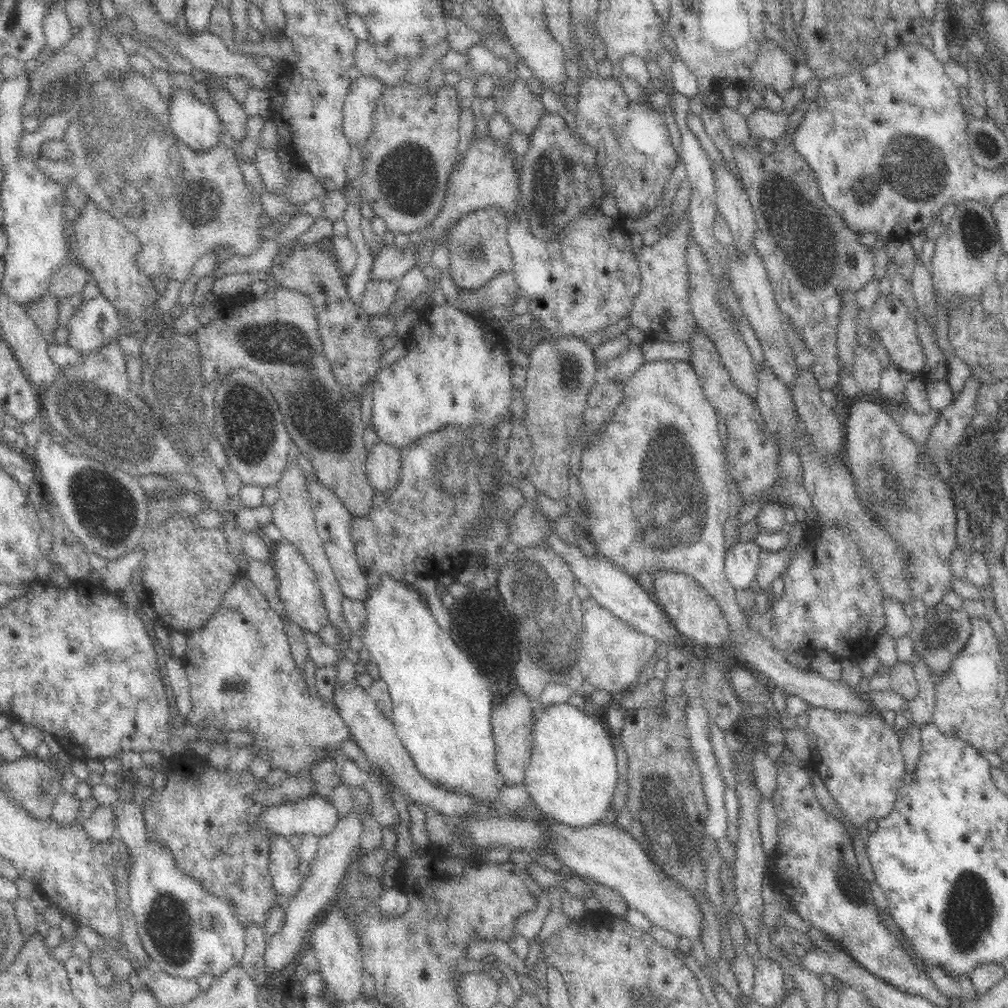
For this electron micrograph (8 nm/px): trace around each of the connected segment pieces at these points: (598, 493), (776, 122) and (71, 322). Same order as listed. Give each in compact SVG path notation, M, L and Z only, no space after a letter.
M646 361L642 366L639 366L639 369L628 379L628 382L623 388L622 400L618 408L614 410L612 416L610 416L598 430L594 430L594 434L592 434L590 440L583 445L581 452L580 466L576 478L578 479L578 485L582 489L582 492L584 492L586 504L577 507L588 519L588 530L585 532L586 536L588 536L598 555L606 558L620 571L628 573L635 581L638 580L637 577L642 573L670 572L690 576L717 603L717 606L723 612L730 630L733 633L733 637L737 640L738 659L745 660L748 662L750 668L757 670L757 672L763 676L761 682L768 682L772 690L779 686L789 692L790 695L798 696L798 698L805 701L811 708L825 708L842 712L857 710L858 712L873 714L875 710L872 710L872 707L870 707L866 696L861 696L857 694L856 691L850 691L848 687L846 687L846 684L841 681L832 683L820 676L815 676L815 674L809 670L801 671L795 668L788 662L785 662L772 647L770 647L770 643L768 643L764 637L758 635L756 631L752 631L752 628L748 629L748 625L746 625L746 621L744 621L744 613L742 613L738 607L735 598L735 589L730 585L730 582L727 581L725 573L725 553L728 548L726 548L725 545L724 530L726 528L726 522L728 518L730 518L729 496L731 493L728 487L725 448L722 444L722 439L720 439L720 432L718 431L717 411L710 405L706 397L704 397L702 387L700 387L700 382L697 377L698 374L688 362Z
M765 104L756 107L750 116L746 117L748 133L754 139L766 139L774 141L782 137L786 132L789 116L781 112L773 112L766 108Z
M101 294L91 300L84 299L77 308L74 309L73 314L65 325L68 335L64 346L68 346L71 350L84 356L89 352L102 348L102 346L111 342L113 340L112 338L117 337L119 326L118 312L106 297Z

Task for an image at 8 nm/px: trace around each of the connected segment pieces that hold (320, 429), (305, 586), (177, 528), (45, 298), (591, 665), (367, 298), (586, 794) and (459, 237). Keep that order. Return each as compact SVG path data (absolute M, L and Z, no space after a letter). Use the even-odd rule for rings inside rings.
M276 286L255 295L240 308L230 308L222 316L214 315L193 337L199 352L202 388L207 384L216 388L234 371L244 370L258 377L274 395L291 442L310 461L319 483L332 489L351 516L366 517L375 490L365 469L368 450L362 433L365 427L360 411L361 394L356 400L342 394L334 368L324 354L308 297L297 290Z
M286 541L274 543L271 548L270 562L277 575L277 592L293 620L305 633L318 635L328 625L327 612L323 604L322 594L310 566L296 551L292 544Z
M176 518L176 520L170 520L168 524L164 524L162 528L158 528L158 530L153 530L151 526L146 527L146 532L144 532L144 536L141 540L142 549L144 549L144 553L146 553L146 560L142 562L139 569L142 570L142 579L144 580L143 587L146 588L146 592L148 592L148 600L154 605L154 611L158 613L158 617L162 619L162 625L166 626L169 630L182 631L183 629L188 629L190 632L196 630L202 626L211 616L216 612L216 610L221 606L224 594L232 587L235 586L235 583L239 580L247 578L245 572L243 572L243 564L241 562L235 562L233 557L230 555L230 552L227 548L226 541L226 532L227 529L224 530L197 530L194 528L195 518Z
M46 293L28 300L25 311L30 320L39 328L48 344L52 344L58 316L57 298Z
M591 597L582 600L582 632L579 633L578 667L583 681L595 691L604 691L612 702L638 684L650 660L657 659L657 644L652 637L630 627Z
M373 279L367 284L362 295L360 307L370 318L383 316L384 312L390 308L397 293L398 280L378 280Z
M568 703L554 704L554 706L535 704L532 746L523 778L524 787L533 801L534 808L547 818L578 828L605 819L618 780L614 752L614 745L603 719L594 714L586 715L582 707Z
M498 207L478 209L461 216L450 234L442 241L449 249L448 275L458 291L474 291L488 284L492 278L502 273L513 272L513 258L507 241L507 219Z

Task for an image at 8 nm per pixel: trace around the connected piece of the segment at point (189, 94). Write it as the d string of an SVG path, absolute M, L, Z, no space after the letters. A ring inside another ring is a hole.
M197 89L174 90L167 108L169 128L180 142L198 151L219 144L220 118Z

